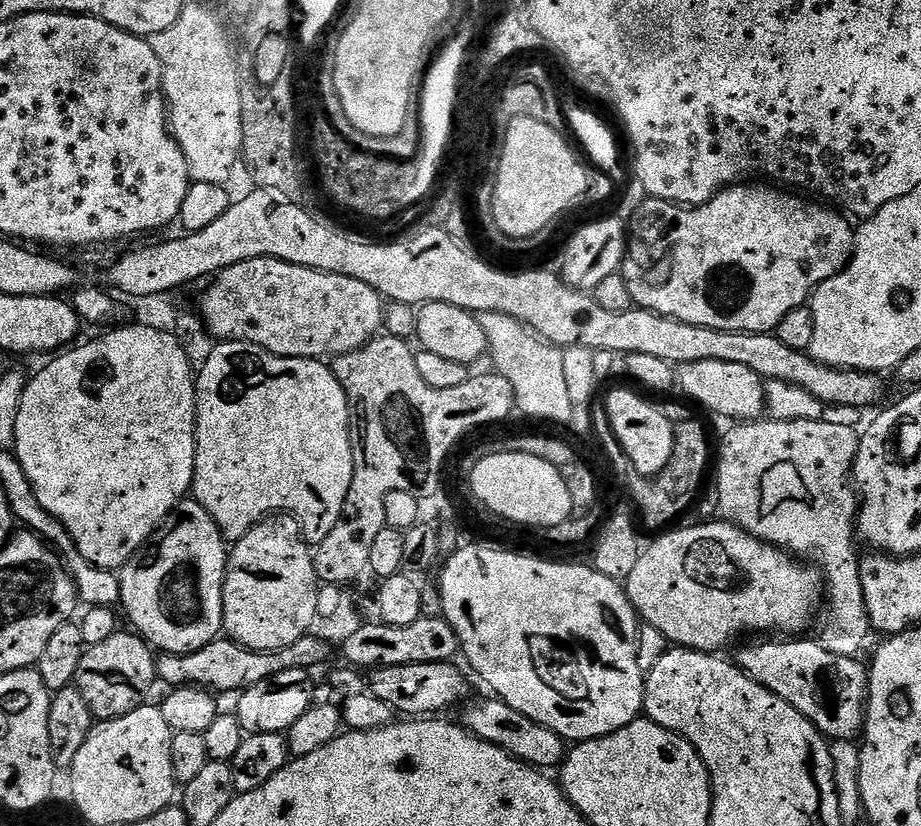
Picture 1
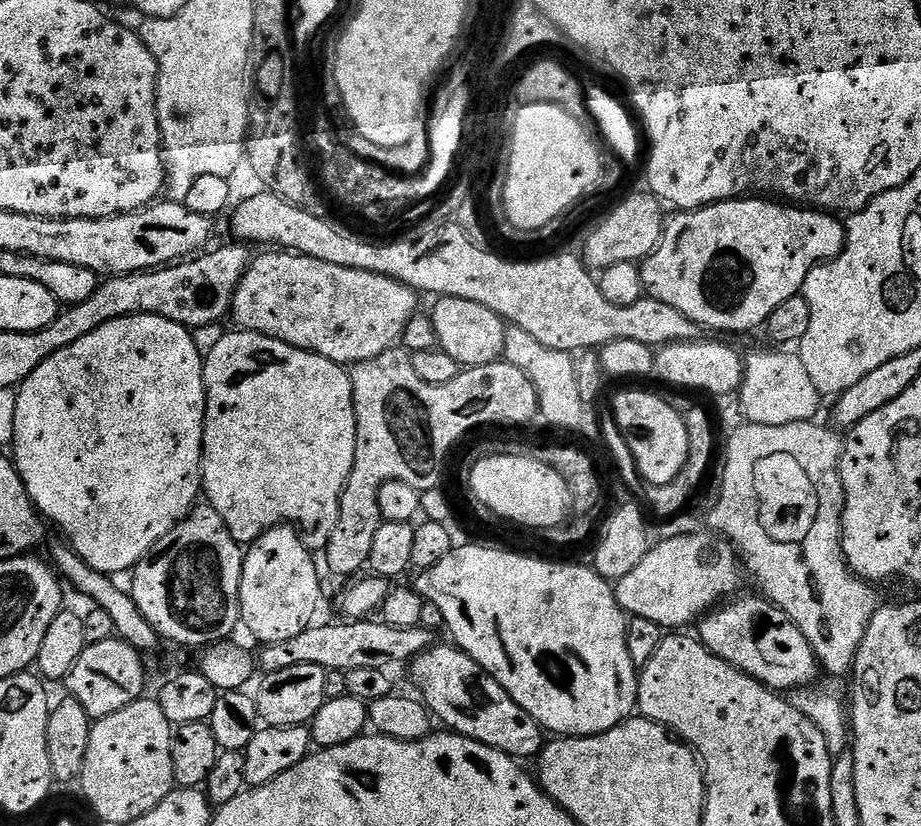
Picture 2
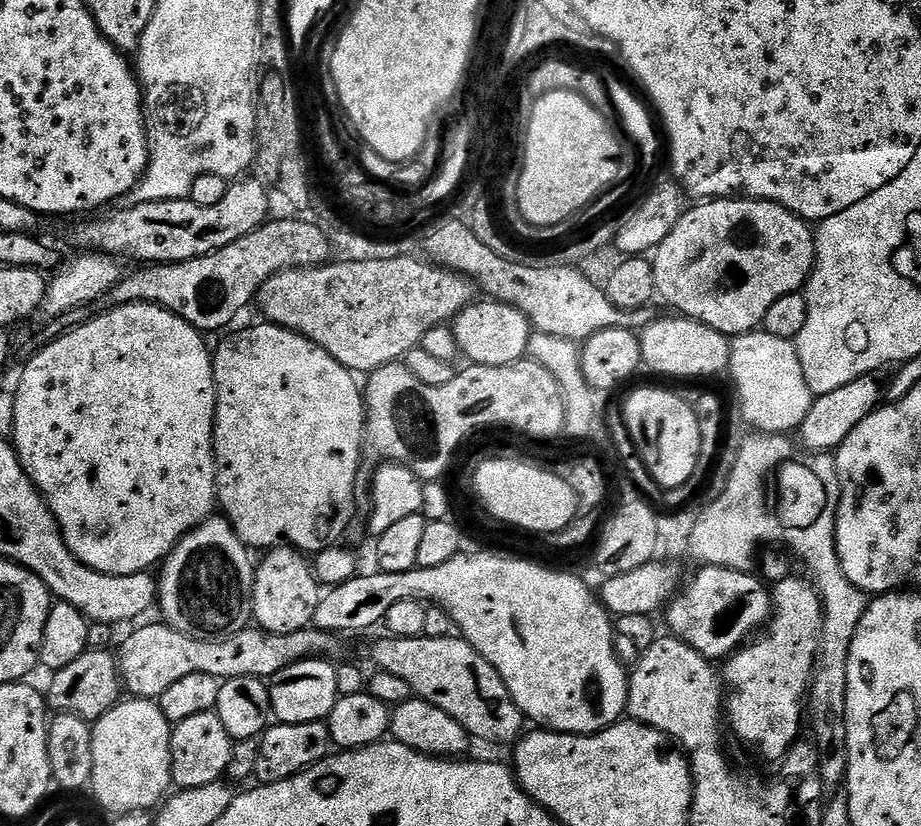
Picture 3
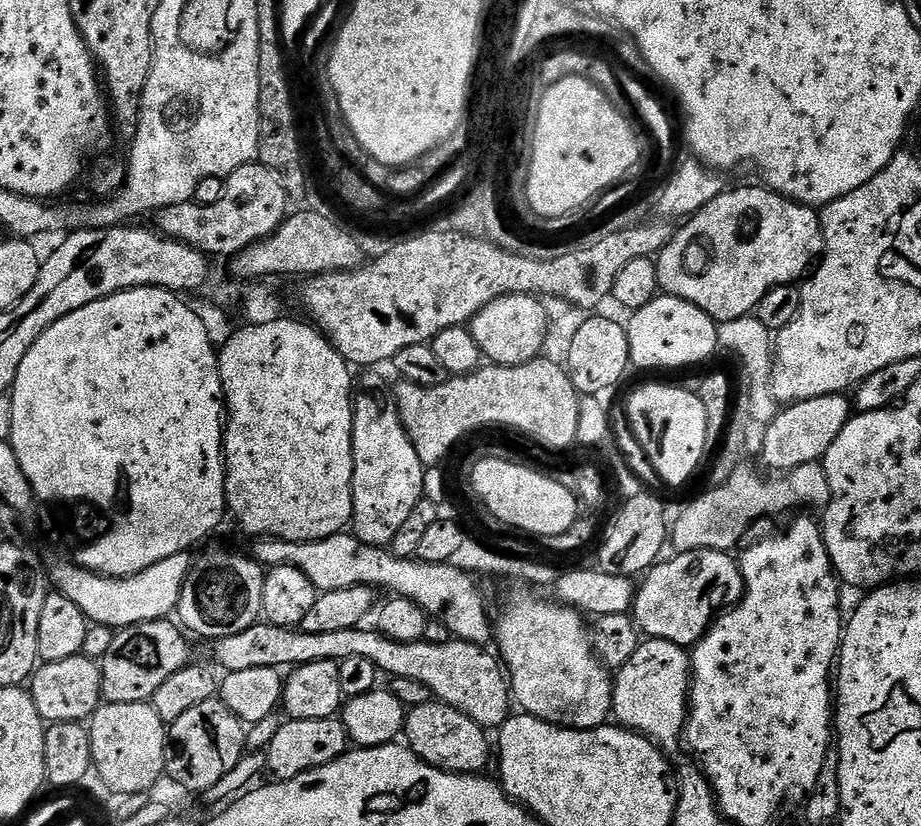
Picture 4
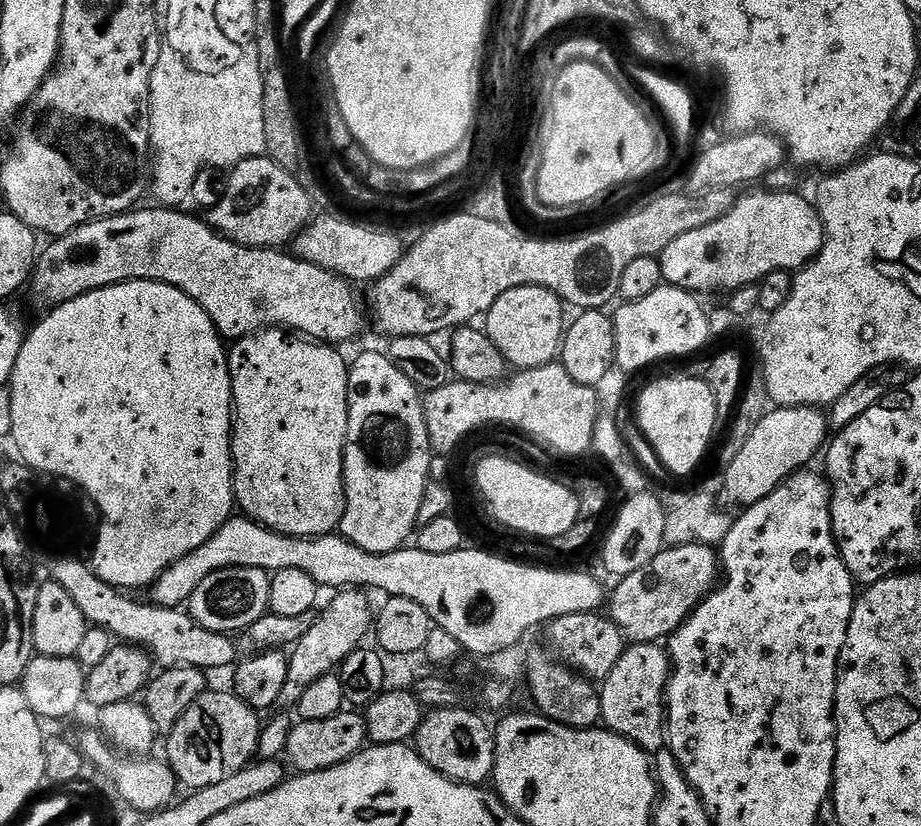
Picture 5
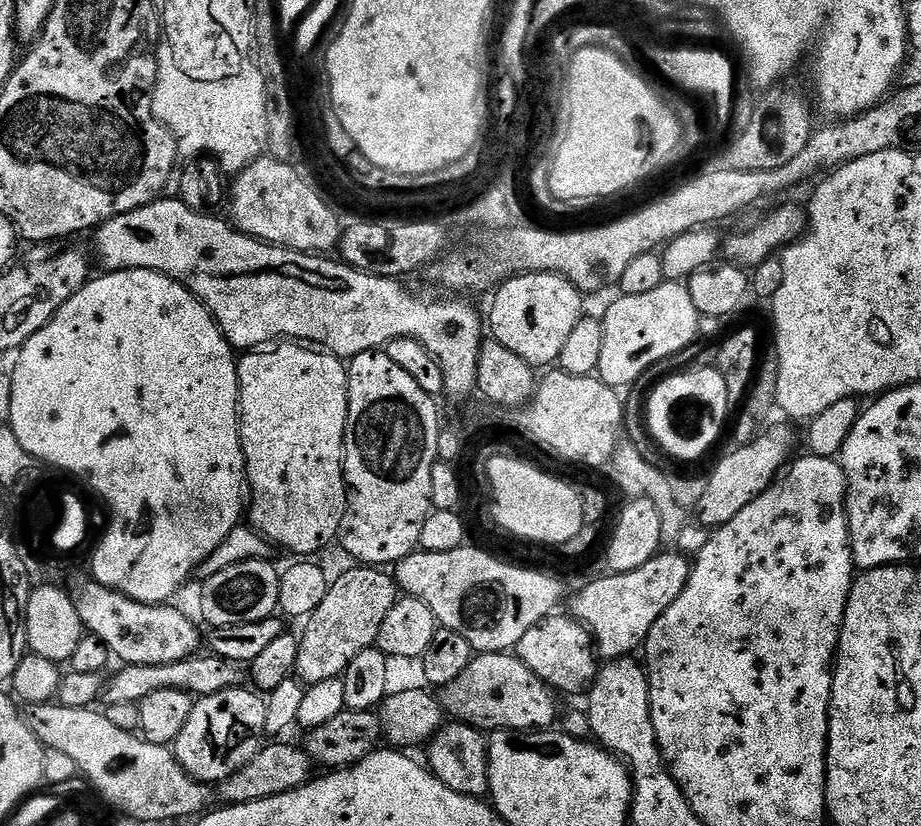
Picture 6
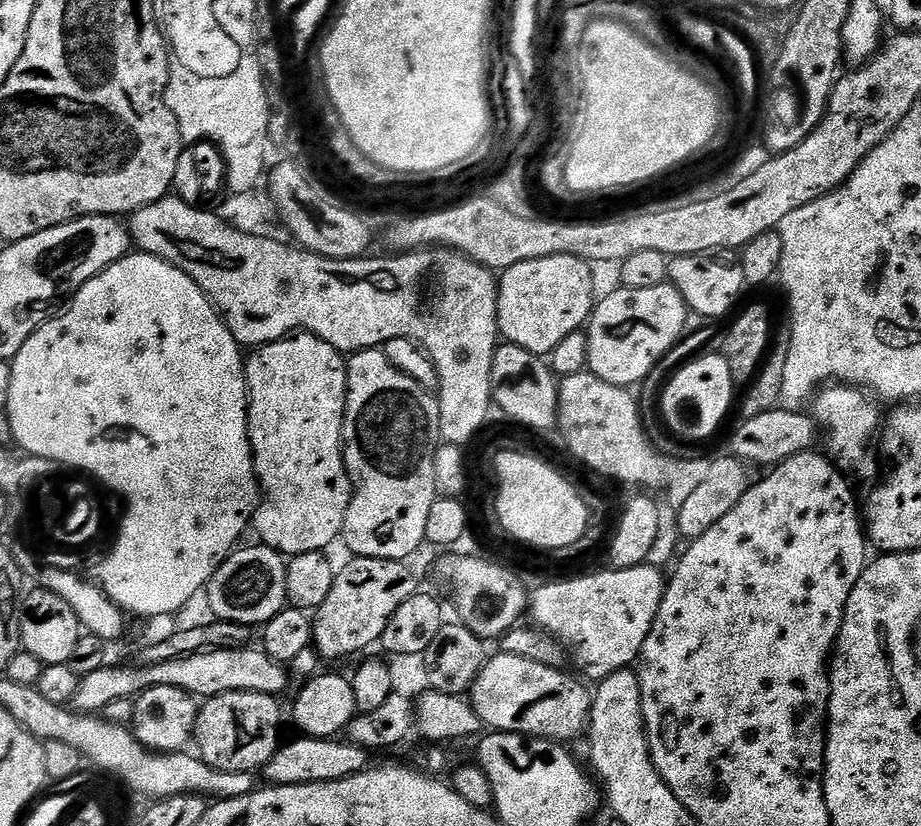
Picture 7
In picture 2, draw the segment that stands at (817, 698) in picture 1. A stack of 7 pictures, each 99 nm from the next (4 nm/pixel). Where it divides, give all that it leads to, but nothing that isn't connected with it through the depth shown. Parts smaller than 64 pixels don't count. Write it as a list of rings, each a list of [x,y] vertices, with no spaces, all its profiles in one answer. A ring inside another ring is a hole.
[[[759,595],[743,596],[717,607],[701,619],[698,639],[715,656],[754,677],[773,692],[788,694],[795,689],[815,685],[816,675],[819,677],[822,669],[802,630],[798,630],[795,622],[771,600]]]

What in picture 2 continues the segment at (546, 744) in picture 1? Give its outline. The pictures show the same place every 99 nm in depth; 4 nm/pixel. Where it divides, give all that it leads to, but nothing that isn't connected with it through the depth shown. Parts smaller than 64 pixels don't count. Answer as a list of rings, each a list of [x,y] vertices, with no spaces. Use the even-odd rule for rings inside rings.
[[[451,643],[439,644],[427,648],[410,664],[416,688],[421,692],[419,695],[433,717],[456,735],[482,742],[521,762],[527,762],[531,756],[532,759],[539,757],[546,743],[546,733],[540,723],[530,718],[530,714],[506,694],[504,687],[474,662],[474,658]]]

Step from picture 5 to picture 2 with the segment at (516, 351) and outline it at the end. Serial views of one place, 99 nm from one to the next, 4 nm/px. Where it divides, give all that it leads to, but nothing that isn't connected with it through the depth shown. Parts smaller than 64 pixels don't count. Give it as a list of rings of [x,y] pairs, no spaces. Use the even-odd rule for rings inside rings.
[[[442,296],[435,301],[430,317],[437,334],[438,347],[464,368],[495,364],[504,355],[508,328],[497,312],[466,298]]]

